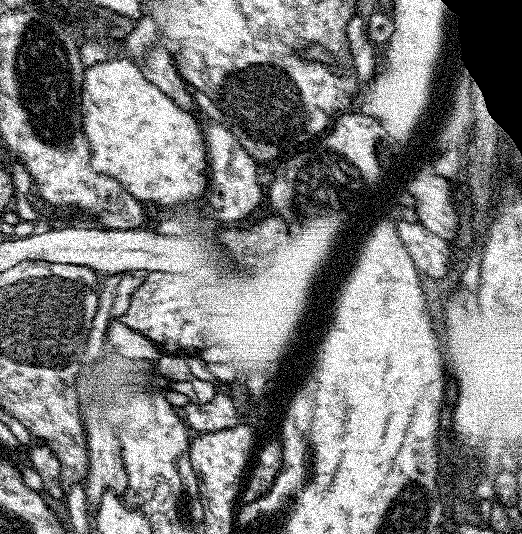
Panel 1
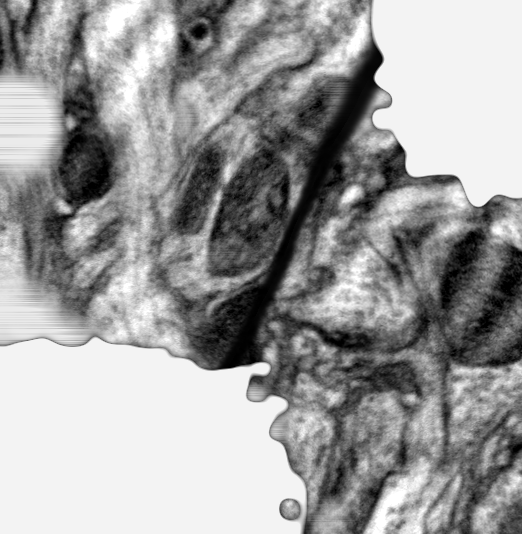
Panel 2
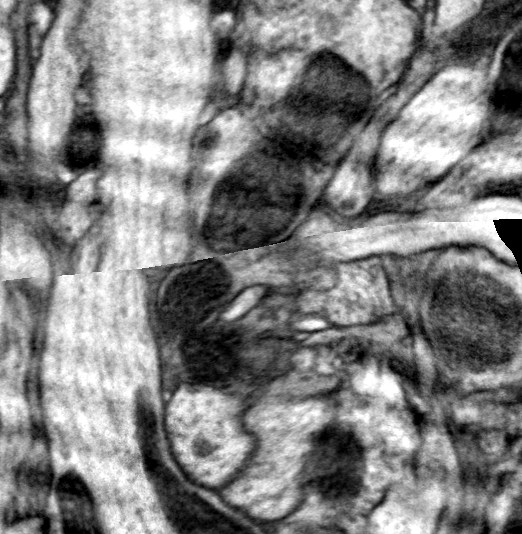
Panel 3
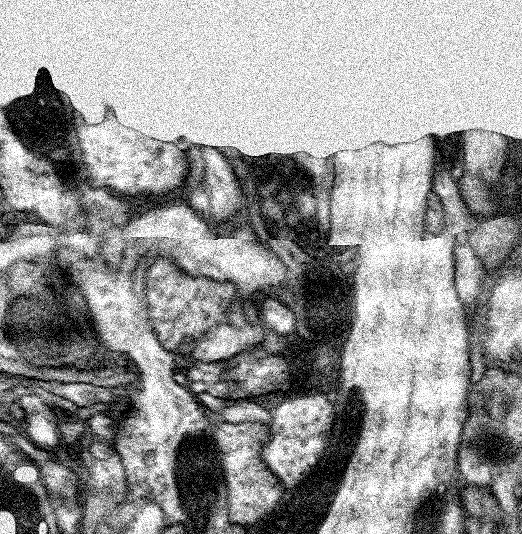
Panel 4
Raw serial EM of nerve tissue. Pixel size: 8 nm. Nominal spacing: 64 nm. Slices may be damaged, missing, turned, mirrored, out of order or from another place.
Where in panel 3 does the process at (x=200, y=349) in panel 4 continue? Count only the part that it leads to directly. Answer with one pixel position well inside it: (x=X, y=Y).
(x=308, y=325)

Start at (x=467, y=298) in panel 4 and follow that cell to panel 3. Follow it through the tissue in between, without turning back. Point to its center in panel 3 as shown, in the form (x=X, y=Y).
(x=84, y=256)

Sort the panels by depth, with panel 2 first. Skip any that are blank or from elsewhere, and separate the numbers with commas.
2, 1, 3, 4

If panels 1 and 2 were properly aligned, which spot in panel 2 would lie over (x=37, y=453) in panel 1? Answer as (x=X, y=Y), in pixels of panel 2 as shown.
(x=496, y=435)

